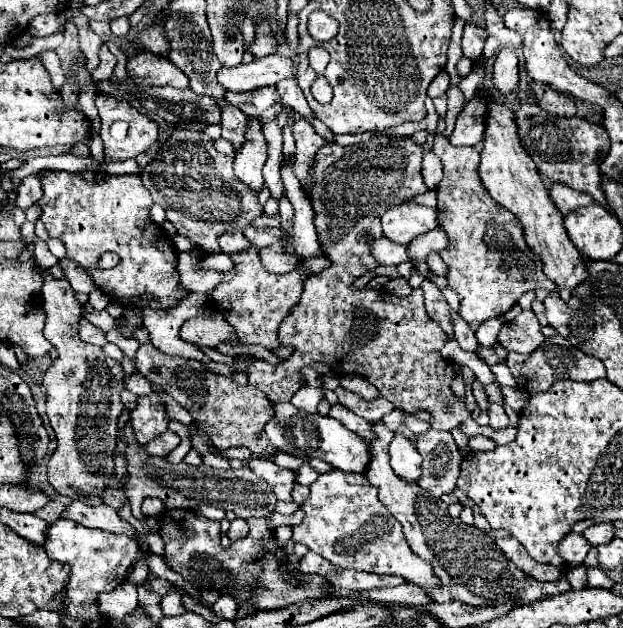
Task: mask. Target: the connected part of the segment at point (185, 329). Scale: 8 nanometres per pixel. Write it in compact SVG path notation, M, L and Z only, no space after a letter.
M220 312L200 314L186 320L180 328L180 338L196 346L210 346L210 348L216 348L220 344L234 346L238 342L236 330L232 330L232 326L224 320Z

